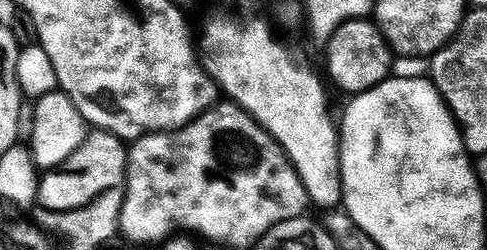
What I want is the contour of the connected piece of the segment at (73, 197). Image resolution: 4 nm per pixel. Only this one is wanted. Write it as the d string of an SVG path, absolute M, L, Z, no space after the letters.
M98 129L88 130L83 136L81 145L65 157L56 167L44 170L39 175L39 184L43 187L43 204L40 207L79 207L87 195L95 195L95 191L103 191L103 203L111 203L111 211L115 211L115 203L123 204L123 184L127 178L127 147L124 140L112 133Z

